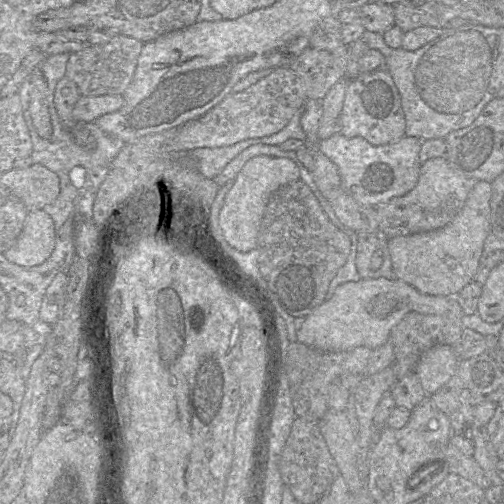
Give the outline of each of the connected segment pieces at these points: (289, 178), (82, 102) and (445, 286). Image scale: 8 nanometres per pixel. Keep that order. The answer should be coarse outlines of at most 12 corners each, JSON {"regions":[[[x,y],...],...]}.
{"regions":[[[251,158],[219,213],[226,242],[256,248],[271,196],[298,179],[290,159]],[[123,95],[80,96],[72,115],[94,122],[119,110]],[[491,183],[435,231],[396,236],[397,279],[454,297],[473,281],[490,233]]]}

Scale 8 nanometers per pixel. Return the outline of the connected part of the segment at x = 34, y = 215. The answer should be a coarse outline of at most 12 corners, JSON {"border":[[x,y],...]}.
{"border":[[43,209],[29,210],[4,252],[19,266],[50,257],[55,227]]}

